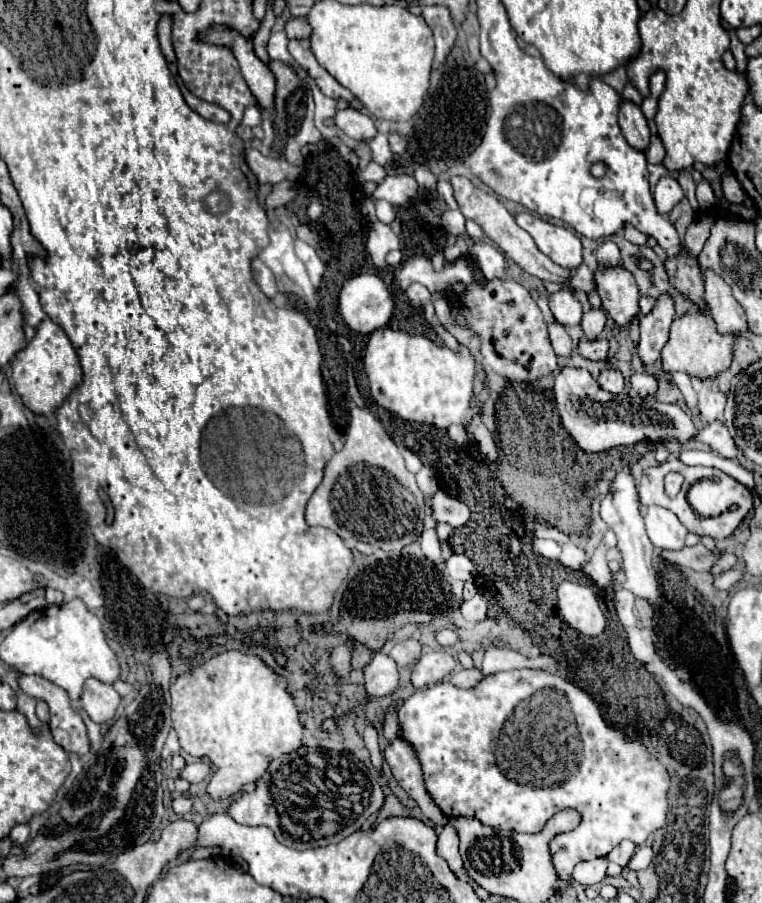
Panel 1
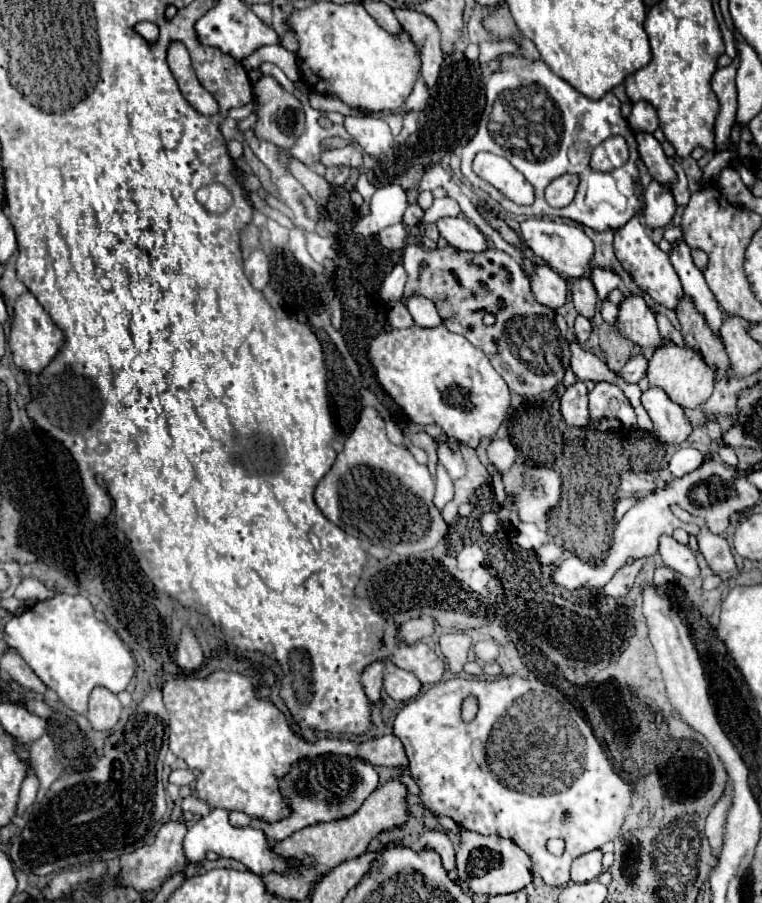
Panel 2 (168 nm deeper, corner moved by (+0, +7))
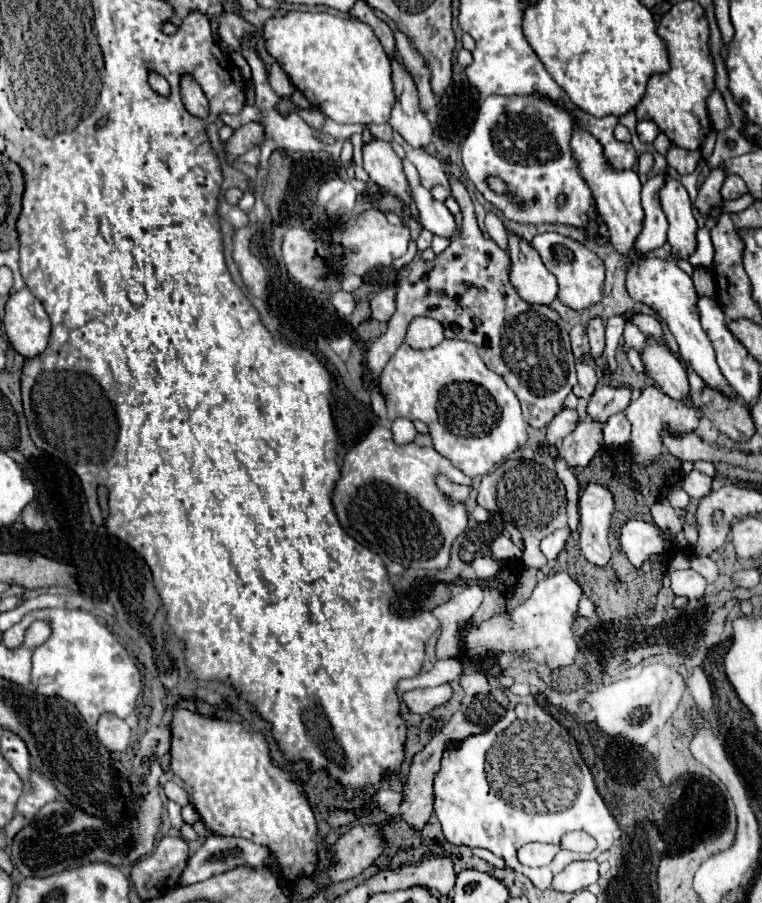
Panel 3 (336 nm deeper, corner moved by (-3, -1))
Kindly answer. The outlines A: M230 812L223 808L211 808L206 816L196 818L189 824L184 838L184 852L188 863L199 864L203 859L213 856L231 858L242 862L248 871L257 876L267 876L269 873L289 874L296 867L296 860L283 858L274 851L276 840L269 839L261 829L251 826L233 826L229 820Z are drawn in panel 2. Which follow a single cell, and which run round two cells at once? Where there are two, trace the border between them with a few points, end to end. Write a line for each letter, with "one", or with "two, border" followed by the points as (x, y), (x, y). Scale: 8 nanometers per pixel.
A: one

